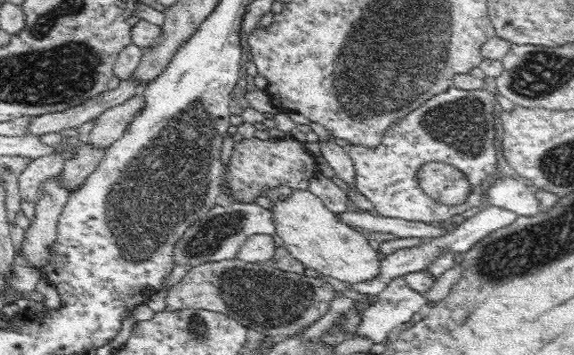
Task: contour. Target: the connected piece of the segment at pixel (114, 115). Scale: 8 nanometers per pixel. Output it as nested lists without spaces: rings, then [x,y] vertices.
[[[142,96],[132,97],[128,99],[122,106],[110,108],[102,115],[96,117],[92,132],[87,135],[91,147],[96,150],[106,150],[110,148],[125,133],[130,126],[130,122],[134,122],[134,118],[142,112],[145,106],[145,100]]]

